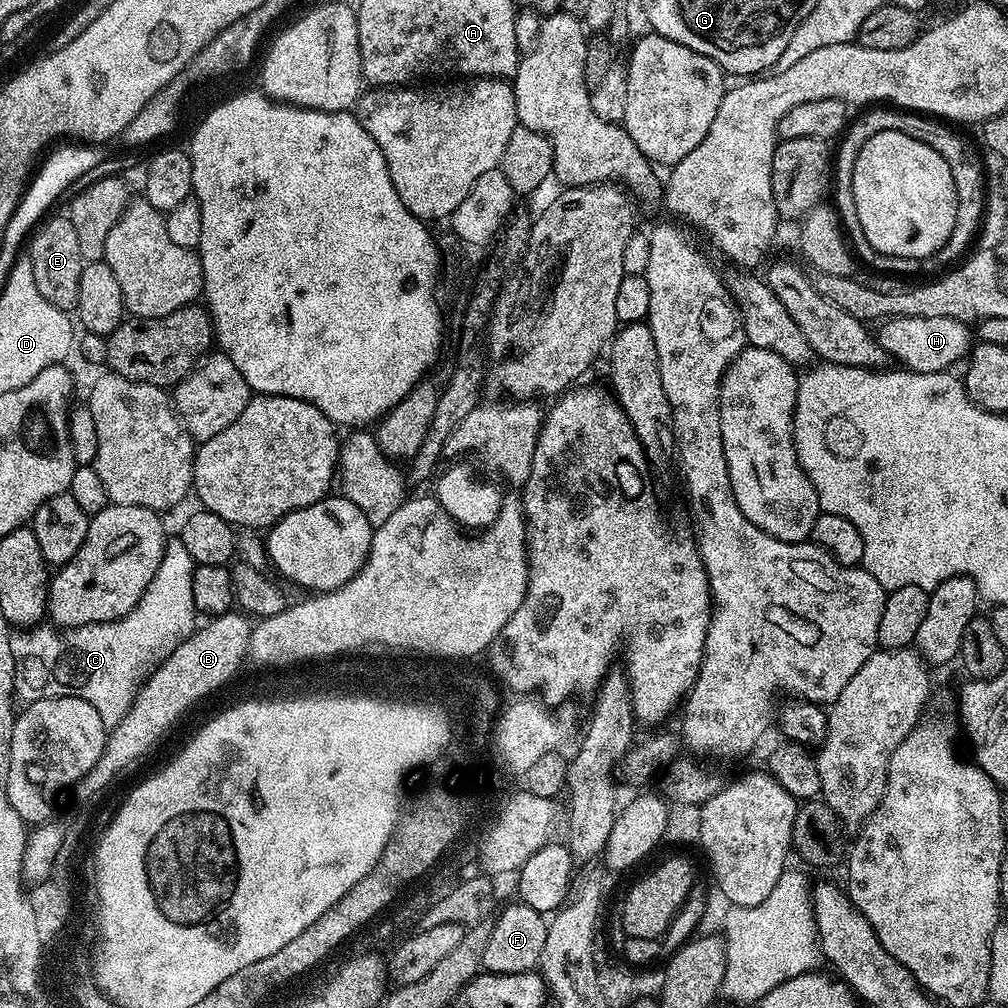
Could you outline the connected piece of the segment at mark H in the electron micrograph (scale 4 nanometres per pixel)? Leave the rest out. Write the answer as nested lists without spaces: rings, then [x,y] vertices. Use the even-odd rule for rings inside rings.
[[[894,316],[883,321],[883,323],[879,325],[879,328],[880,332],[878,331],[878,339],[880,345],[882,346],[882,350],[887,352],[893,361],[897,360],[897,362],[900,363],[897,365],[903,366],[905,369],[907,369],[907,371],[910,372],[943,372],[945,370],[951,369],[953,367],[951,364],[956,364],[959,362],[959,360],[961,363],[961,361],[967,357],[974,344],[974,336],[972,340],[971,334],[968,333],[969,325],[963,320],[955,320],[954,318],[910,318],[909,316]]]

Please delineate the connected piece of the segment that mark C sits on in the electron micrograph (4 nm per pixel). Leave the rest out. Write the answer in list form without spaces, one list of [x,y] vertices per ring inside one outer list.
[[[172,538],[164,545],[164,553],[162,554],[162,562],[158,562],[158,570],[154,570],[154,578],[150,578],[150,586],[146,586],[146,590],[142,594],[142,598],[134,606],[134,610],[130,610],[127,614],[118,620],[111,620],[108,624],[87,624],[81,628],[69,628],[66,635],[61,629],[55,626],[36,626],[31,630],[25,631],[23,634],[13,635],[12,653],[16,661],[14,662],[14,686],[16,687],[15,695],[24,699],[24,702],[33,700],[45,700],[46,698],[54,698],[55,696],[73,696],[74,698],[82,698],[86,702],[90,702],[90,706],[94,706],[94,710],[98,710],[98,714],[102,718],[105,729],[111,730],[118,726],[118,722],[122,722],[122,718],[130,710],[132,698],[140,691],[141,684],[148,679],[153,668],[165,660],[171,652],[176,649],[184,640],[189,640],[194,629],[198,624],[198,613],[194,606],[194,570],[197,564],[194,558],[190,558],[190,553],[186,551],[186,546],[179,538]]]

